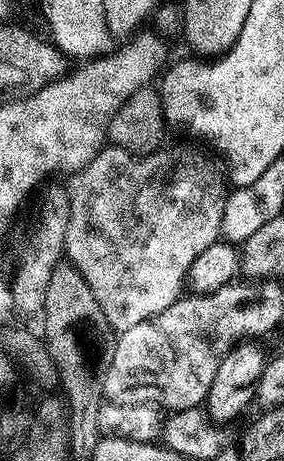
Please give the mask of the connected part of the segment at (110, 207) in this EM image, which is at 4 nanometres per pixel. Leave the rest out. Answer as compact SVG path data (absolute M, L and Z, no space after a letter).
M162 147L152 153L135 155L126 149L106 148L99 148L98 154L69 178L70 214L68 215L64 257L78 270L84 283L88 283L88 287L111 330L121 331L128 327L136 327L136 323L144 323L144 319L156 316L160 311L167 309L173 301L177 301L179 297L183 296L186 273L192 267L192 259L196 259L196 255L200 255L200 251L212 247L212 243L219 240L228 185L220 169L220 174L218 174L217 167L204 154L197 153L194 149L166 149L167 147Z

